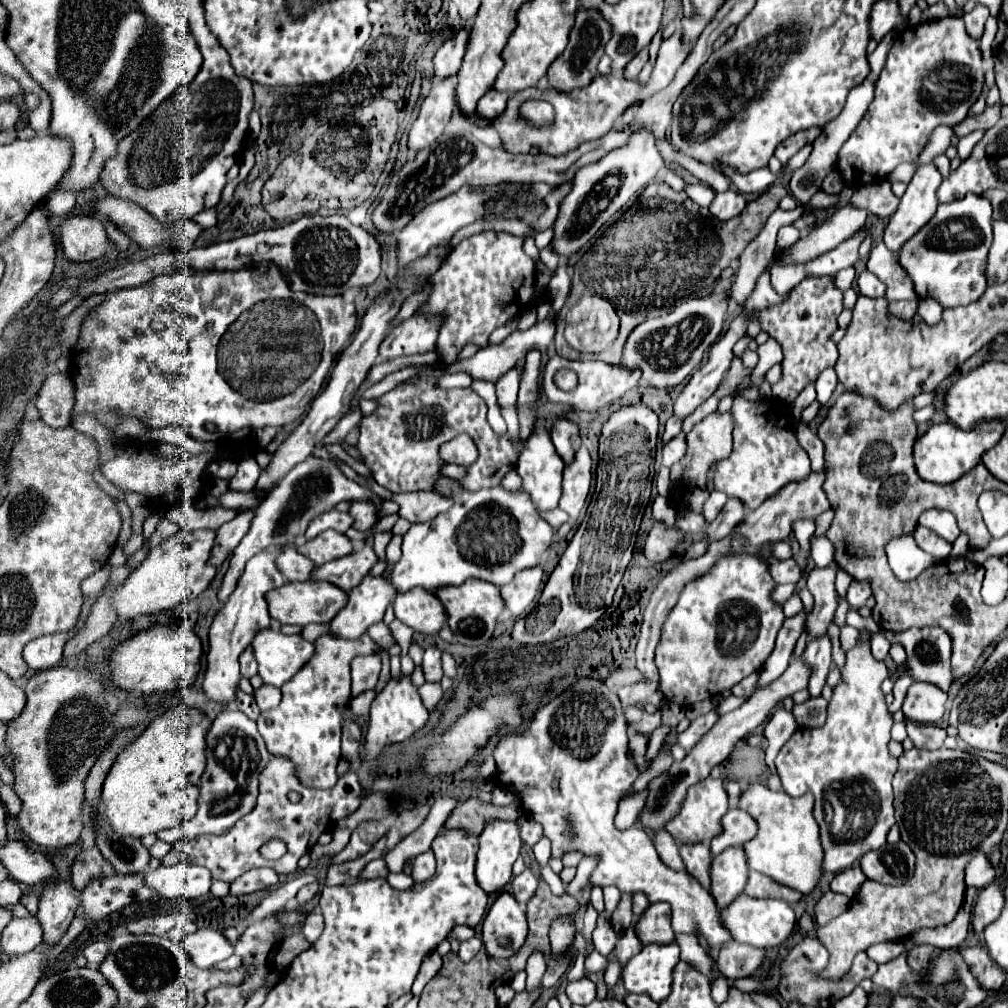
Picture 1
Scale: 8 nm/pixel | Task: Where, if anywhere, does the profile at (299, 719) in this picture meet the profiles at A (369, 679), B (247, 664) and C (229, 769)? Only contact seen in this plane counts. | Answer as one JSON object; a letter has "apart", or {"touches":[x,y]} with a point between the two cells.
{"A":{"touches":[350,673]},"B":"apart","C":{"touches":[262,738]}}

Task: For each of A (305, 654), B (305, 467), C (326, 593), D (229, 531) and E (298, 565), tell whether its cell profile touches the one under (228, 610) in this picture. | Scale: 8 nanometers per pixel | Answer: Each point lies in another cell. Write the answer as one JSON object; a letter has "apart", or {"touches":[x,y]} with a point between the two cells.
{"A":{"touches":[257,633]},"B":{"touches":[244,569]},"C":{"touches":[267,600]},"D":"apart","E":{"touches":[278,568]}}

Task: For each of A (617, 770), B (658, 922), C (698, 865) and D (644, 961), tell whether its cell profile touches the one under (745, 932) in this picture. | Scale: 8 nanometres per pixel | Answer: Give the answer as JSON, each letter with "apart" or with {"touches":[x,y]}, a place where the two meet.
{"A":{"touches":[725,926]},"B":"apart","C":"apart","D":"apart"}

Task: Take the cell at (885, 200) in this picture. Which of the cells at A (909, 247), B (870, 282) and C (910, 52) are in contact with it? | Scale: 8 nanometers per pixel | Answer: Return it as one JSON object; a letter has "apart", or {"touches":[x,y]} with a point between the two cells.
{"A":"apart","B":"apart","C":{"touches":[871,182]}}

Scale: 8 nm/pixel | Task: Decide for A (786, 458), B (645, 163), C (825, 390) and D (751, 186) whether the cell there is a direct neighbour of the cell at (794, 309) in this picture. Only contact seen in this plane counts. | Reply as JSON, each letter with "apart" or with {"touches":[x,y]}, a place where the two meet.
{"A":{"touches":[777,400]},"B":"apart","C":{"touches":[822,371]},"D":"apart"}

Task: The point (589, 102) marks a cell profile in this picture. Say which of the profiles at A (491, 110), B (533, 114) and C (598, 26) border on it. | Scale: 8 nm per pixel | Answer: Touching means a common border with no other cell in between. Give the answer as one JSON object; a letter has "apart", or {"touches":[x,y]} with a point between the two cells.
{"A":{"touches":[503,109]},"B":{"touches":[530,121]},"C":{"touches":[573,88]}}

